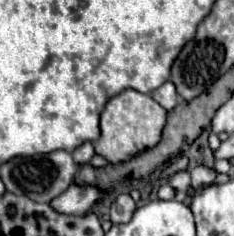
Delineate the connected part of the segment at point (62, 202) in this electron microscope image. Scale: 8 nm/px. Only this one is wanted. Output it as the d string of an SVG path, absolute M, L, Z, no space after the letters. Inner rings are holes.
M72 185L72 187L68 187L68 191L64 191L64 195L58 195L56 199L52 199L50 207L60 213L66 213L66 215L84 215L102 197L104 197L104 193L96 187Z

